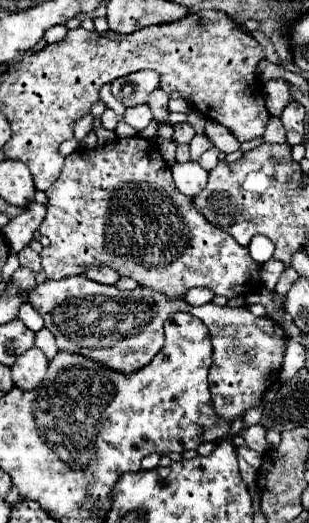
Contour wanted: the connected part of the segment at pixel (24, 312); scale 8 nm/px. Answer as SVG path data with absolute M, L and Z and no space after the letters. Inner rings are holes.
M23 303L23 305L21 305L21 309L19 309L19 319L21 319L33 333L37 333L37 331L43 329L43 317L33 309L31 303Z

